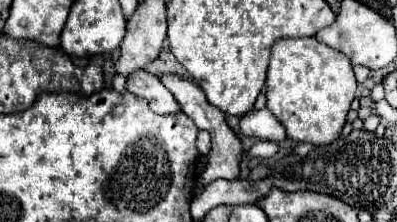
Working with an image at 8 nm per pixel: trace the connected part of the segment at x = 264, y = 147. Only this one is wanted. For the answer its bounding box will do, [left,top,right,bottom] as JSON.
[242,141,279,159]

